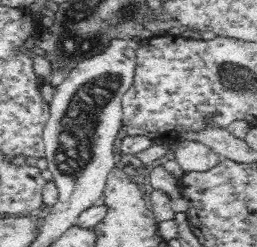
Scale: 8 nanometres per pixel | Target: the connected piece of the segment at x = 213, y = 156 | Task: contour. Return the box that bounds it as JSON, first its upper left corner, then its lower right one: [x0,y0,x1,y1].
[174,141,221,172]

